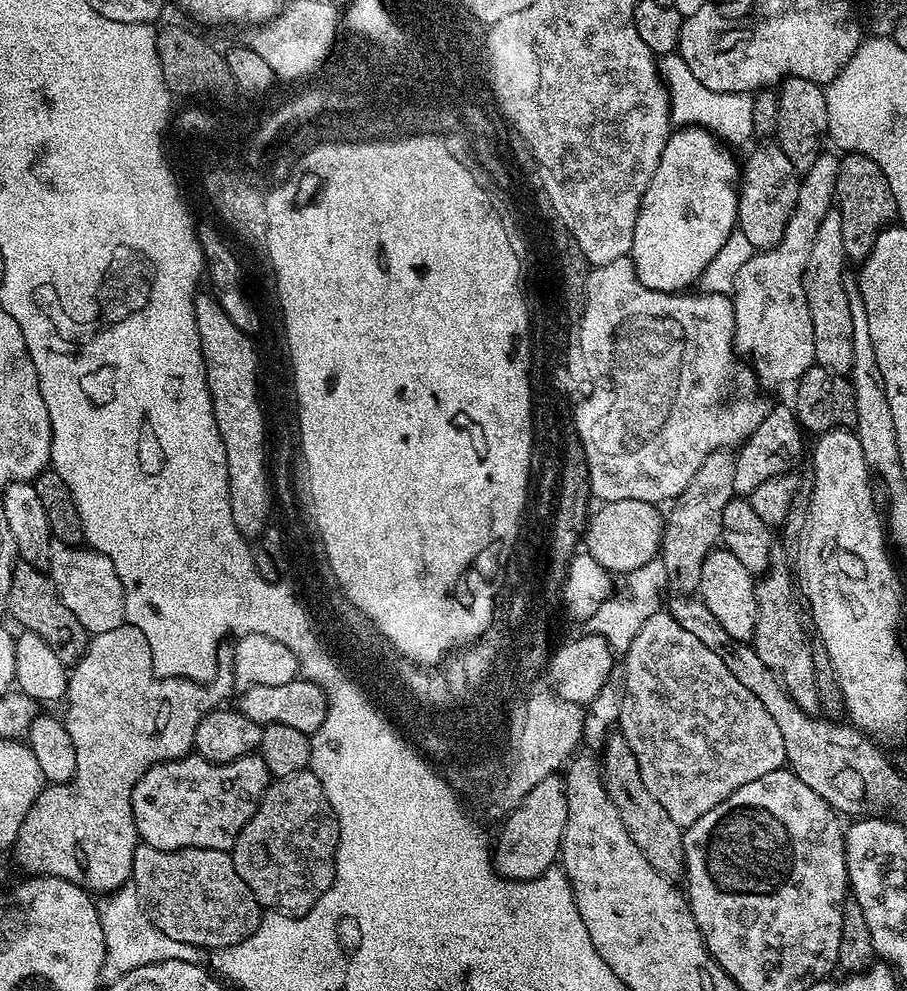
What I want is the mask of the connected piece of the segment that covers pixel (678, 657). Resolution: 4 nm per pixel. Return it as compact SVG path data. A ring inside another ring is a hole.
M661 610L646 619L622 660L625 697L618 731L630 742L634 758L638 758L638 770L642 770L646 790L662 802L662 810L670 814L681 830L698 822L702 814L714 810L718 802L730 798L730 794L746 786L746 782L754 782L754 778L762 778L762 774L785 767L782 733L774 718L766 714L766 706L726 670L726 662L722 662L710 646L698 642L668 611Z

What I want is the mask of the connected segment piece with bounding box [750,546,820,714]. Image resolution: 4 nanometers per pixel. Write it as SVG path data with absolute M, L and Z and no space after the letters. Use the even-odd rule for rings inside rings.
M780 546L773 547L772 562L766 571L756 580L756 629L751 638L751 645L756 649L758 658L766 662L775 676L780 677L780 683L790 694L790 698L804 712L812 714L819 709L818 686L816 685L816 673L818 663L812 657L812 652L808 649L807 640L810 639L809 633L802 630L802 625L798 622L798 616L802 611L801 605L796 605L796 596L798 600L798 584L794 579L794 572L788 569L790 560L784 556Z

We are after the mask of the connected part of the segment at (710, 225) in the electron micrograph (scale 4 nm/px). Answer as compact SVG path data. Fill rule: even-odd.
M680 126L669 135L658 170L654 170L654 178L650 178L650 186L640 204L630 253L638 278L650 290L679 293L691 289L688 287L699 281L707 264L737 227L736 201L742 168L727 151L731 152L706 128Z

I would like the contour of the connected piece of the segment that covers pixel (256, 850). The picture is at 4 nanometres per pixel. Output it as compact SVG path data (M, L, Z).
M310 770L298 772L290 777L273 779L258 810L246 822L238 834L236 845L231 848L234 870L242 877L242 882L250 886L254 898L261 909L278 912L282 916L303 916L311 910L330 890L336 877L336 851L340 841L340 823L322 790L322 782Z

